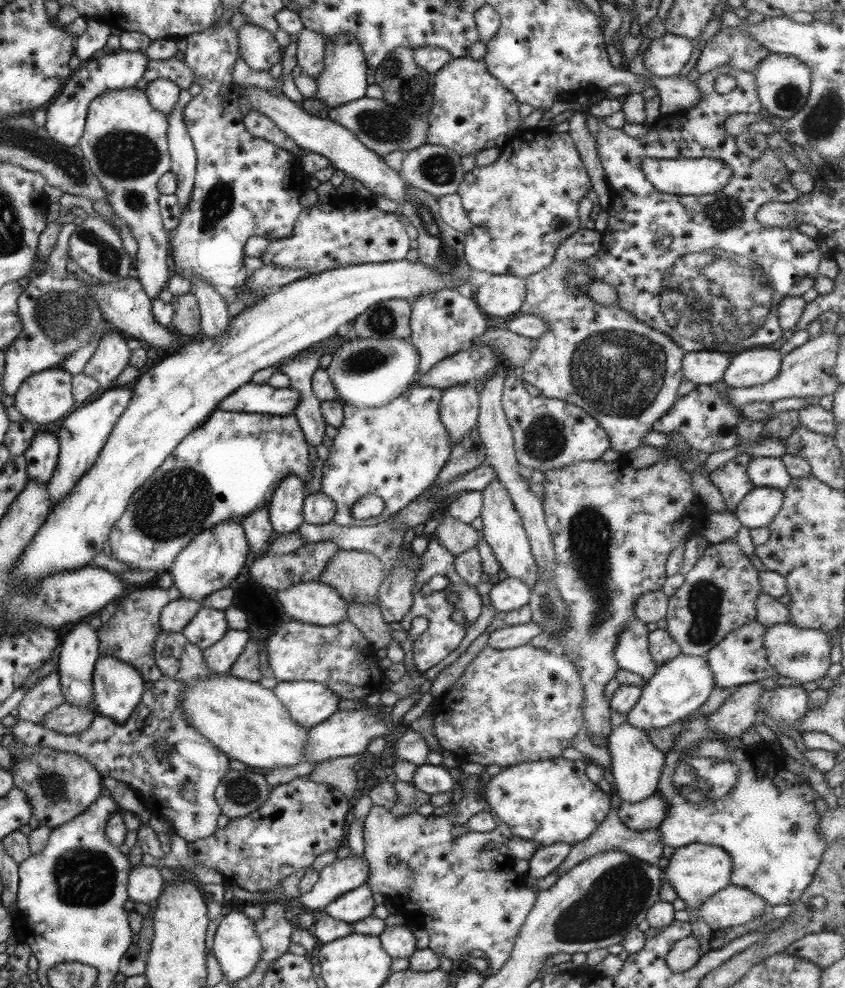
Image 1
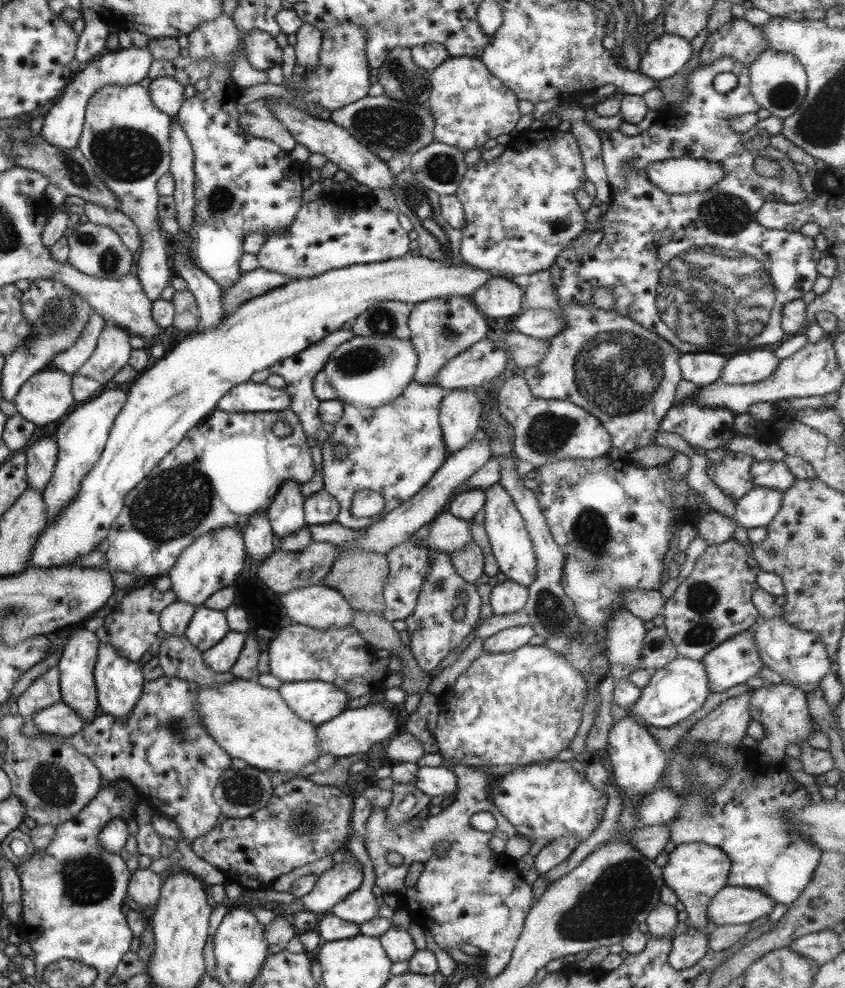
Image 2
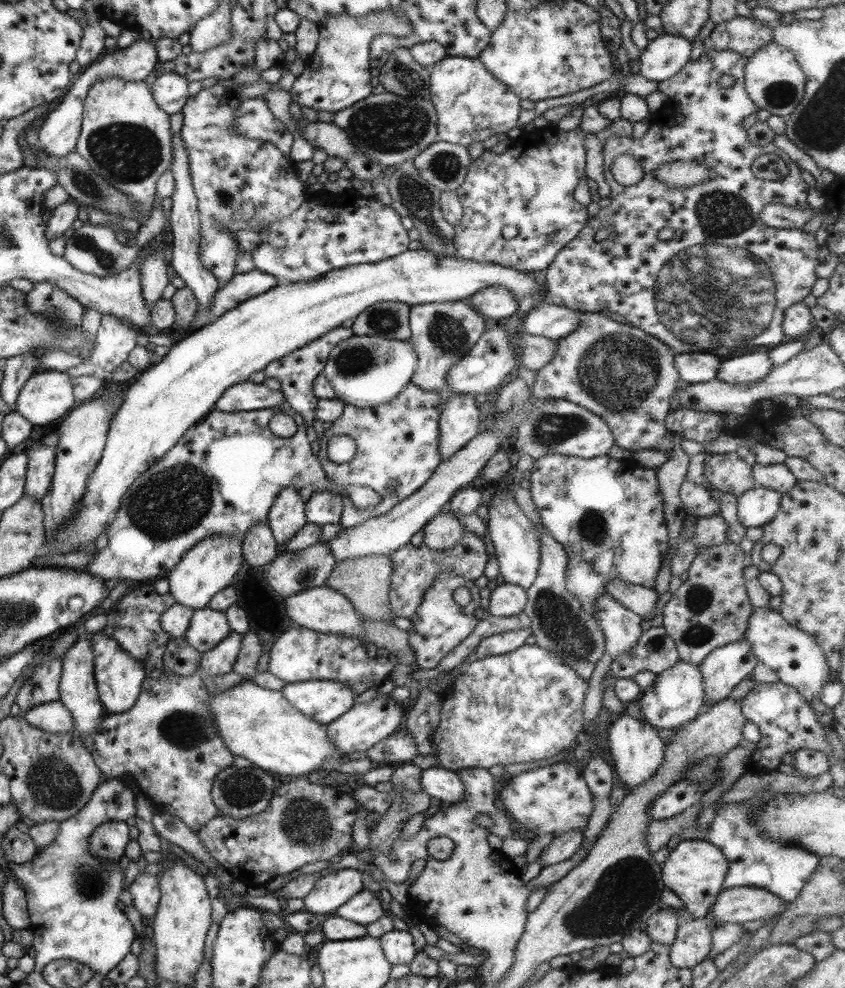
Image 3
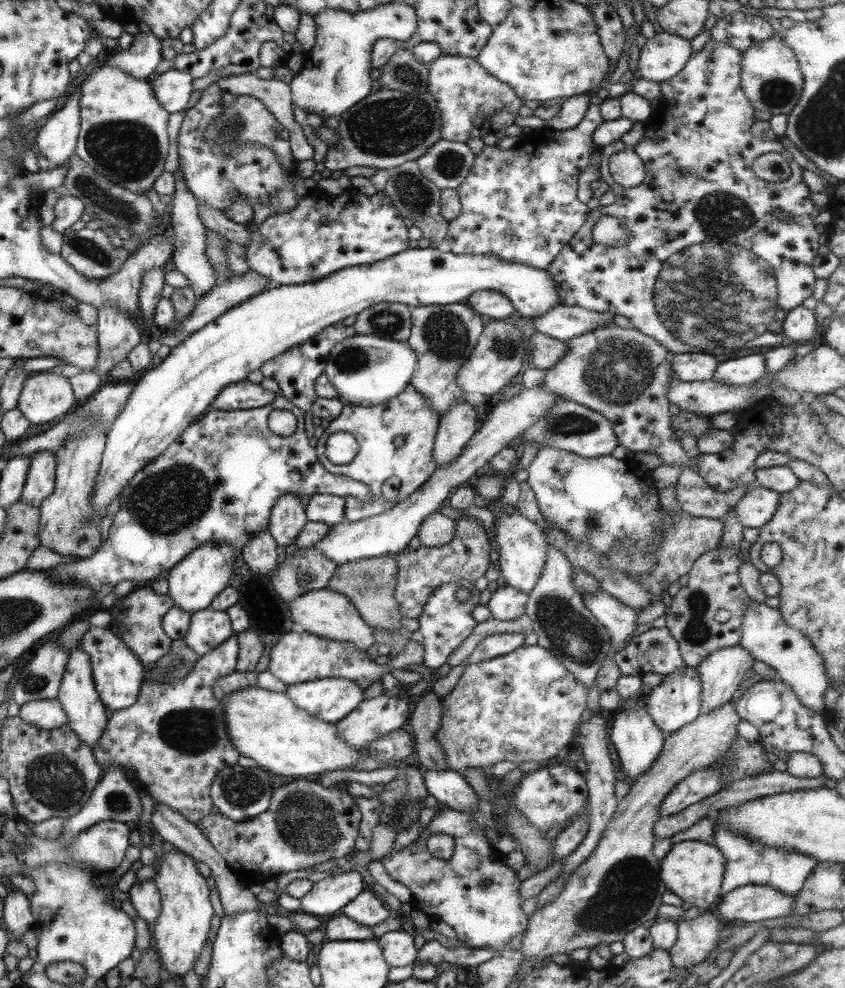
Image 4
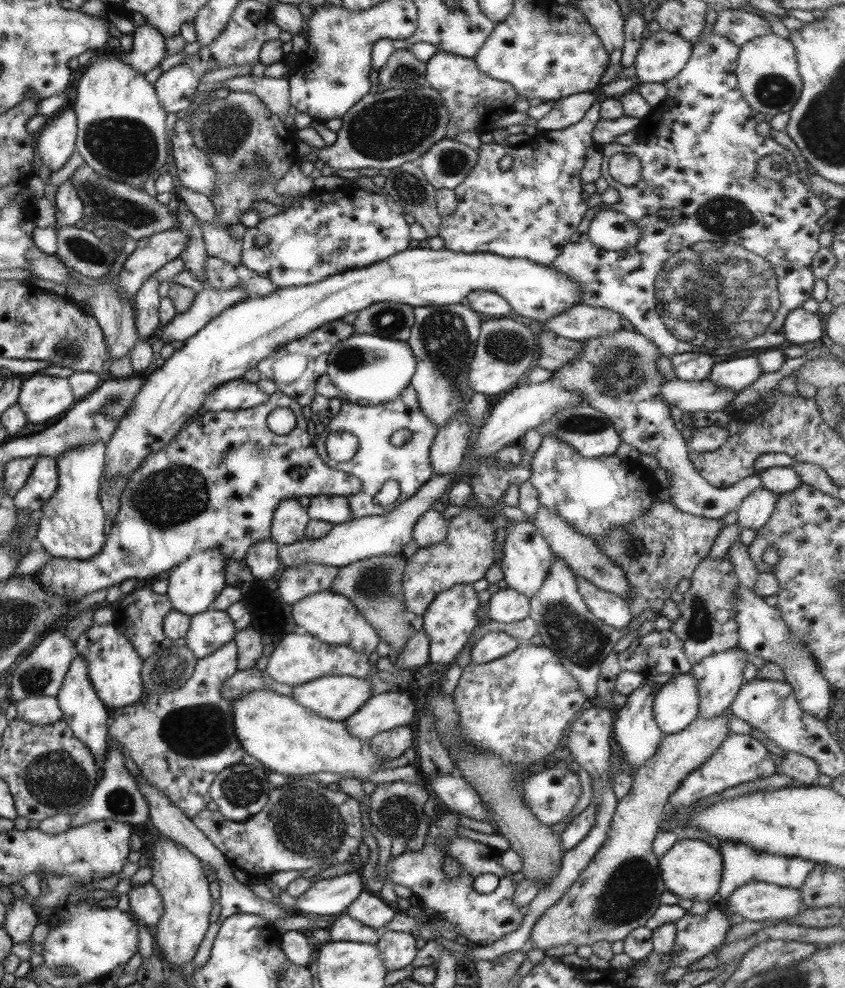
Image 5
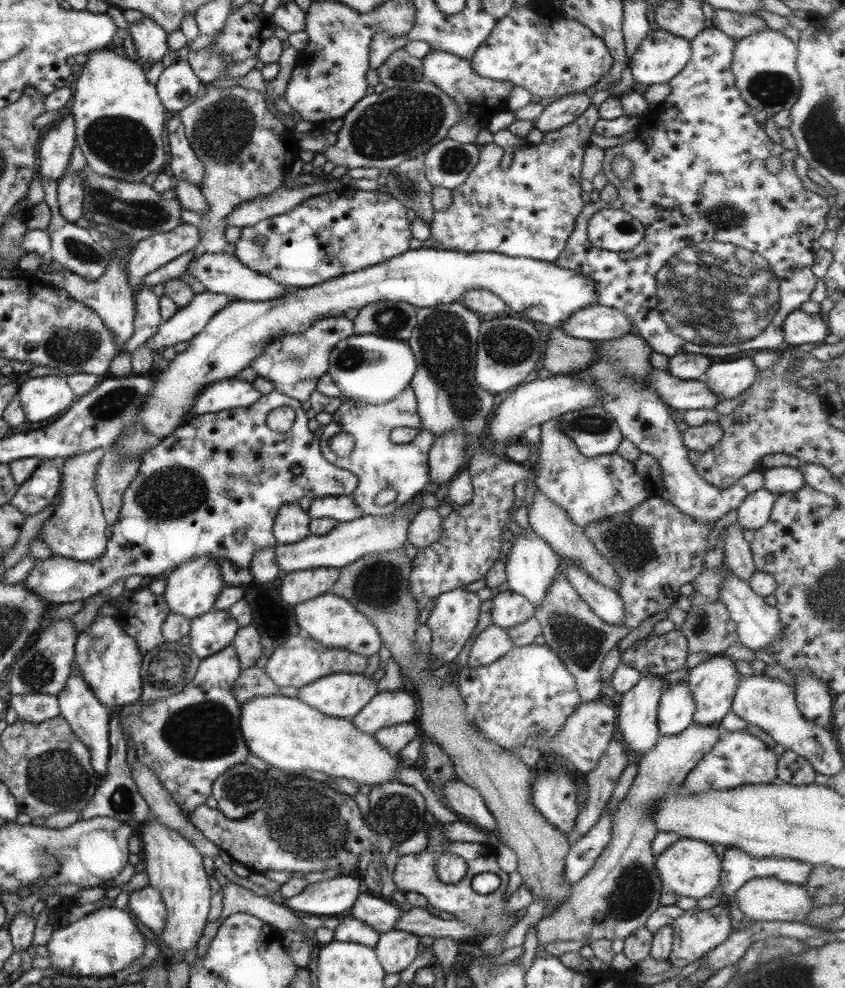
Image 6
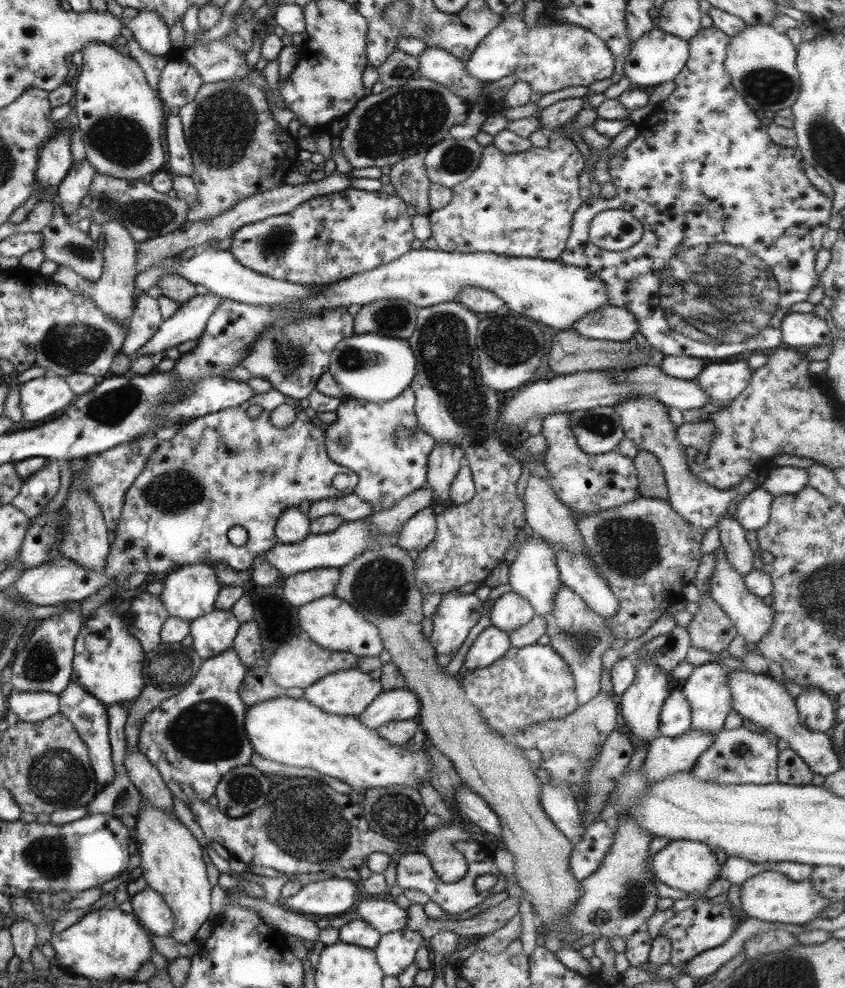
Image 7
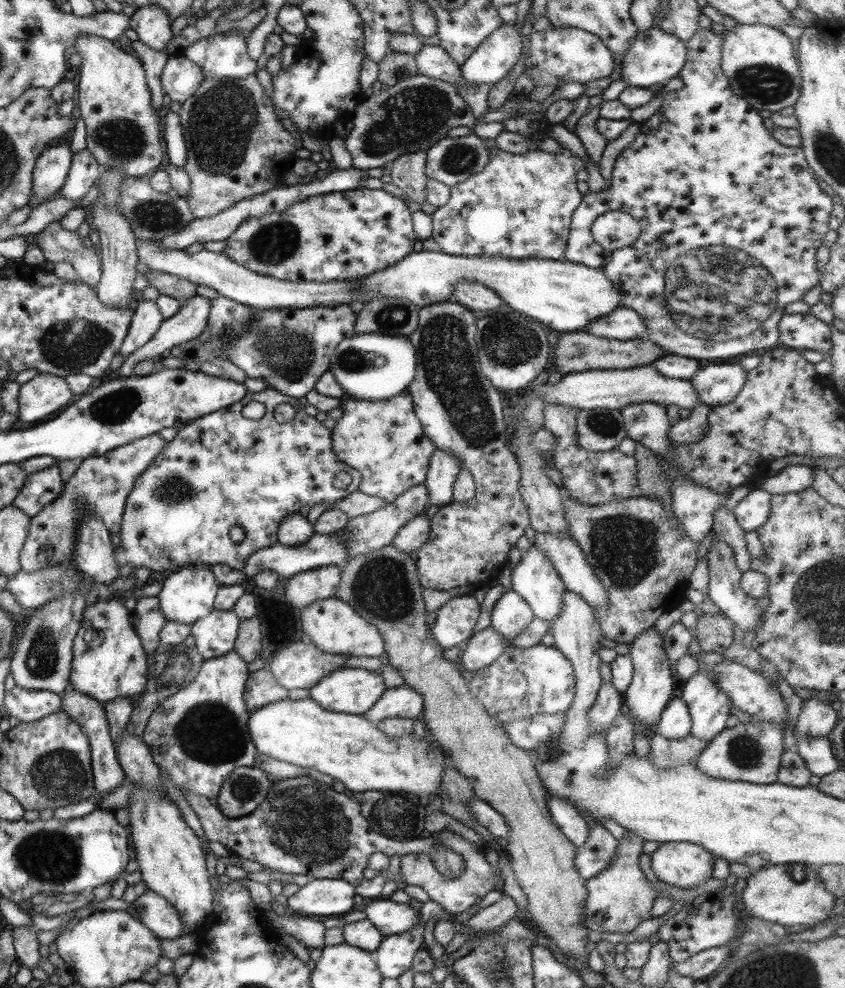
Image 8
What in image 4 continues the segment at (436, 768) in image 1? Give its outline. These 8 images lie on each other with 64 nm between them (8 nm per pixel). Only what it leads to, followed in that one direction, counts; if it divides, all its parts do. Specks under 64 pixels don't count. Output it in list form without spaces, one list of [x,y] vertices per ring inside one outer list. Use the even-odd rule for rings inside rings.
[[[451,769],[427,770],[422,774],[427,794],[457,812],[475,812],[477,795],[461,772]]]

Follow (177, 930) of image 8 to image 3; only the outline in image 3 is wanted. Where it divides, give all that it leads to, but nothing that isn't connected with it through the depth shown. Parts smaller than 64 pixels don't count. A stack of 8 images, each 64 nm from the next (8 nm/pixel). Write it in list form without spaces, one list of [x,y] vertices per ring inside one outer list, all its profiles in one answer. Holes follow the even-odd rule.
[[[139,871],[133,881],[127,886],[132,899],[132,906],[141,916],[153,916],[160,897],[159,877]]]

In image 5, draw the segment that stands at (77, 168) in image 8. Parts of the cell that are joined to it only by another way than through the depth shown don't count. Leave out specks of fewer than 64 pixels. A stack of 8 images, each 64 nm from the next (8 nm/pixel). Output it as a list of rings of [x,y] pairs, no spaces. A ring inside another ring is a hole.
[[[69,179],[56,188],[53,204],[55,229],[61,226],[73,227],[83,215],[83,201],[77,196],[77,191]]]

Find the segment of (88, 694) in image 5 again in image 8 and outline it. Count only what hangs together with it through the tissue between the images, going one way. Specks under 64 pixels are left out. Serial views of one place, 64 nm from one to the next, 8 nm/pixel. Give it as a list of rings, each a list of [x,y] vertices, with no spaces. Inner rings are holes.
[[[68,688],[60,698],[60,710],[65,711],[69,718],[77,721],[82,732],[87,736],[89,742],[90,765],[93,776],[93,788],[101,795],[107,794],[111,788],[117,788],[125,779],[119,766],[116,749],[113,748],[114,743],[110,738],[107,720],[105,720],[105,712],[102,704],[85,694],[81,694],[79,690]]]

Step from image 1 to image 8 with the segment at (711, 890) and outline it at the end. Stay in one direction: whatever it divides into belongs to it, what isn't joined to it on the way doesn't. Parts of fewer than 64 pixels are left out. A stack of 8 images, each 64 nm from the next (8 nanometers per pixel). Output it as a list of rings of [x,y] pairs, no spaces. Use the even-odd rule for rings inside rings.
[[[664,842],[650,856],[653,874],[669,886],[693,888],[711,877],[714,857],[699,844]]]

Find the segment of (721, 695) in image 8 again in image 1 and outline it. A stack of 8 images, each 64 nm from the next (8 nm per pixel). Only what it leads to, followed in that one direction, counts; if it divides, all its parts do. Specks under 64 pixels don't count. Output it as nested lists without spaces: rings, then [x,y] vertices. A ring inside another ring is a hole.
[[[751,620],[749,624],[743,624],[741,628],[731,630],[727,636],[723,637],[723,640],[720,640],[704,654],[707,664],[709,664],[709,670],[713,675],[715,688],[739,687],[756,681],[769,683],[770,680],[776,680],[779,677],[779,674],[765,660],[763,631],[765,631],[763,624]]]

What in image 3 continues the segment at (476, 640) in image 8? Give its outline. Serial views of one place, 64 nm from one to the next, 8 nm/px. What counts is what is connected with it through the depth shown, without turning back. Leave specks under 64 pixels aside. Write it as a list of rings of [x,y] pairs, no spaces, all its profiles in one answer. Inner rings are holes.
[[[527,626],[527,628],[521,628],[521,630],[509,630],[509,632],[488,636],[479,641],[479,644],[476,646],[477,649],[475,649],[475,653],[473,653],[470,661],[485,656],[497,656],[497,654],[511,652],[525,644],[525,639],[530,634],[531,630]]]

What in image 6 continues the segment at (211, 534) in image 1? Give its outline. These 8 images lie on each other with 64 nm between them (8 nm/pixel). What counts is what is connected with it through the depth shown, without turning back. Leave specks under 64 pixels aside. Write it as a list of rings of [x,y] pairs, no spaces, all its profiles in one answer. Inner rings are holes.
[[[209,555],[195,556],[193,560],[179,563],[167,575],[164,582],[165,591],[162,594],[162,598],[165,600],[168,610],[175,614],[183,615],[189,620],[213,610],[214,601],[221,593],[224,584],[221,580],[217,558],[209,558]]]

